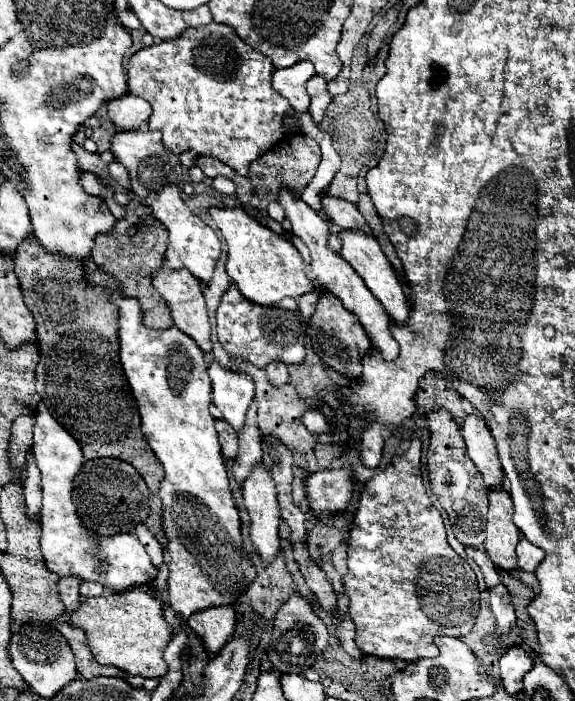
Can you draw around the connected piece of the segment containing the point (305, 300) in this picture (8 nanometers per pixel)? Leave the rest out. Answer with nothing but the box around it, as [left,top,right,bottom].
[296,290,322,318]

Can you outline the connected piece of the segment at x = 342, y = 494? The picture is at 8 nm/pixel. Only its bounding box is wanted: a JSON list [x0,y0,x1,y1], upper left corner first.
[306,468,356,520]

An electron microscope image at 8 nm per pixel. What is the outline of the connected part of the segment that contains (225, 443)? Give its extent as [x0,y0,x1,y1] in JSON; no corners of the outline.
[216,420,238,460]

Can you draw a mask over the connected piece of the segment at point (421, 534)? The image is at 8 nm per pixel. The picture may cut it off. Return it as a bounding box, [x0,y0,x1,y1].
[344,438,480,662]

